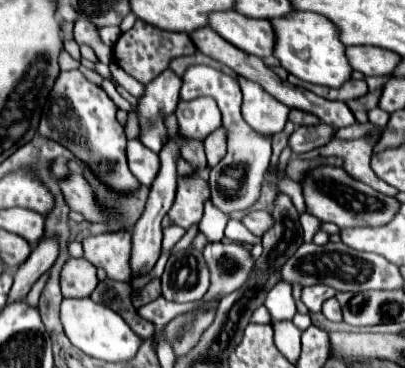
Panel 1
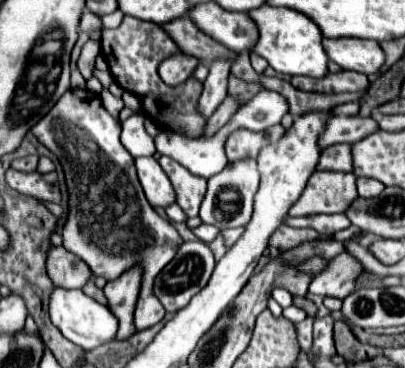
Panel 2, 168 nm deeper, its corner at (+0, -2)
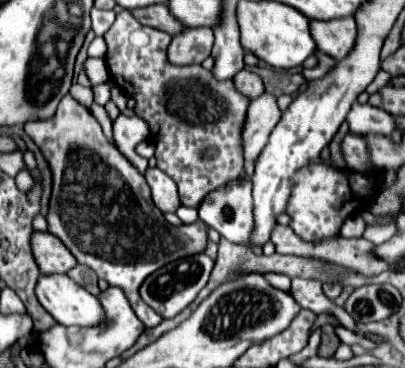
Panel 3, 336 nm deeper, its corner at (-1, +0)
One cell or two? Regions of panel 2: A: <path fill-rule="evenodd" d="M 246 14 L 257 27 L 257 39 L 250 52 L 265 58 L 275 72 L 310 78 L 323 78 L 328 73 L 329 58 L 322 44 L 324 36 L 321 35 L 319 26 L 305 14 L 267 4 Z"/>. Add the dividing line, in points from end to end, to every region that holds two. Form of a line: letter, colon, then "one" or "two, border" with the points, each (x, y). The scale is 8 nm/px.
A: one

